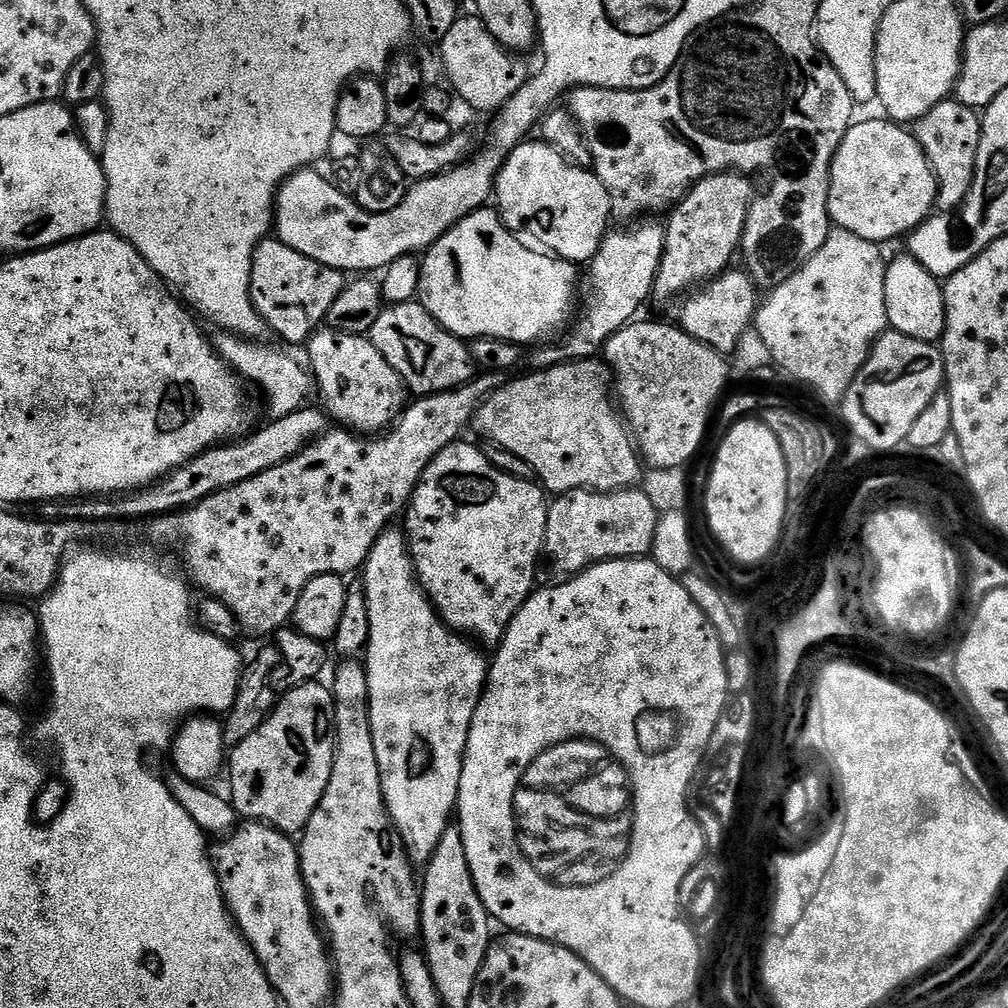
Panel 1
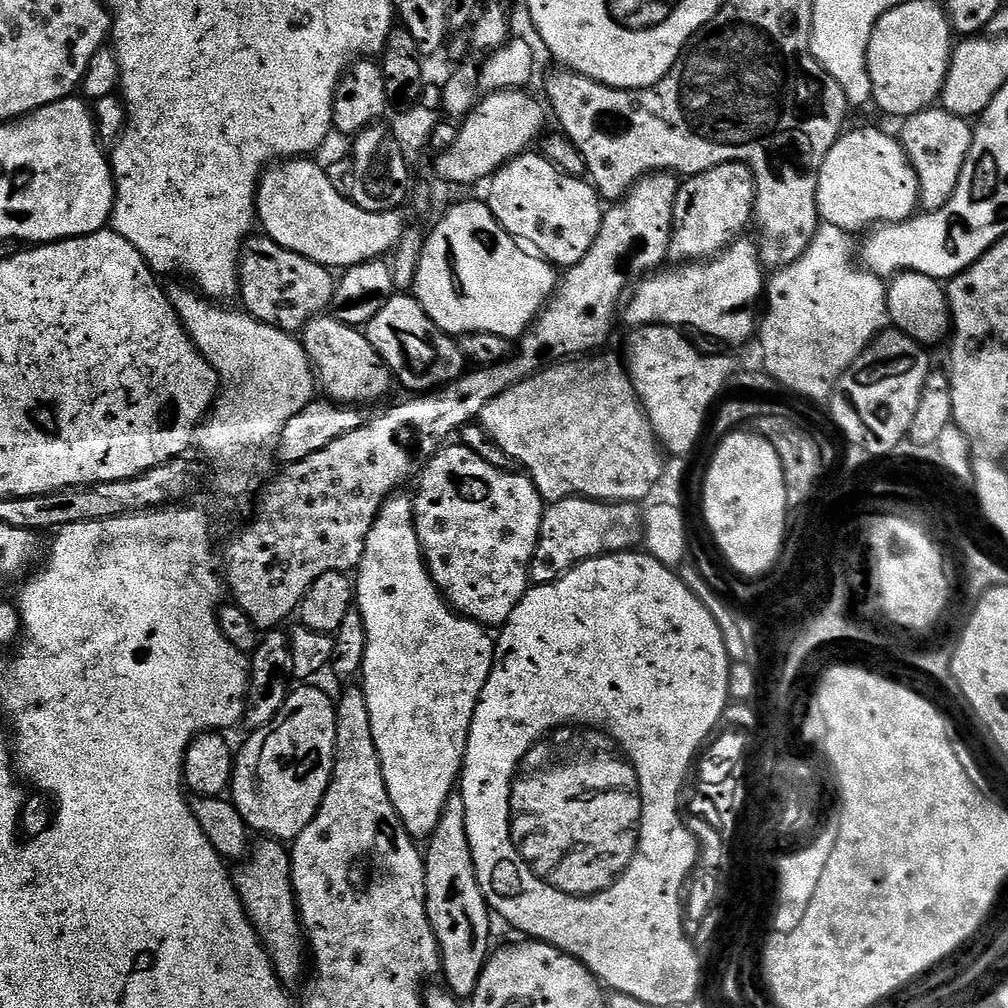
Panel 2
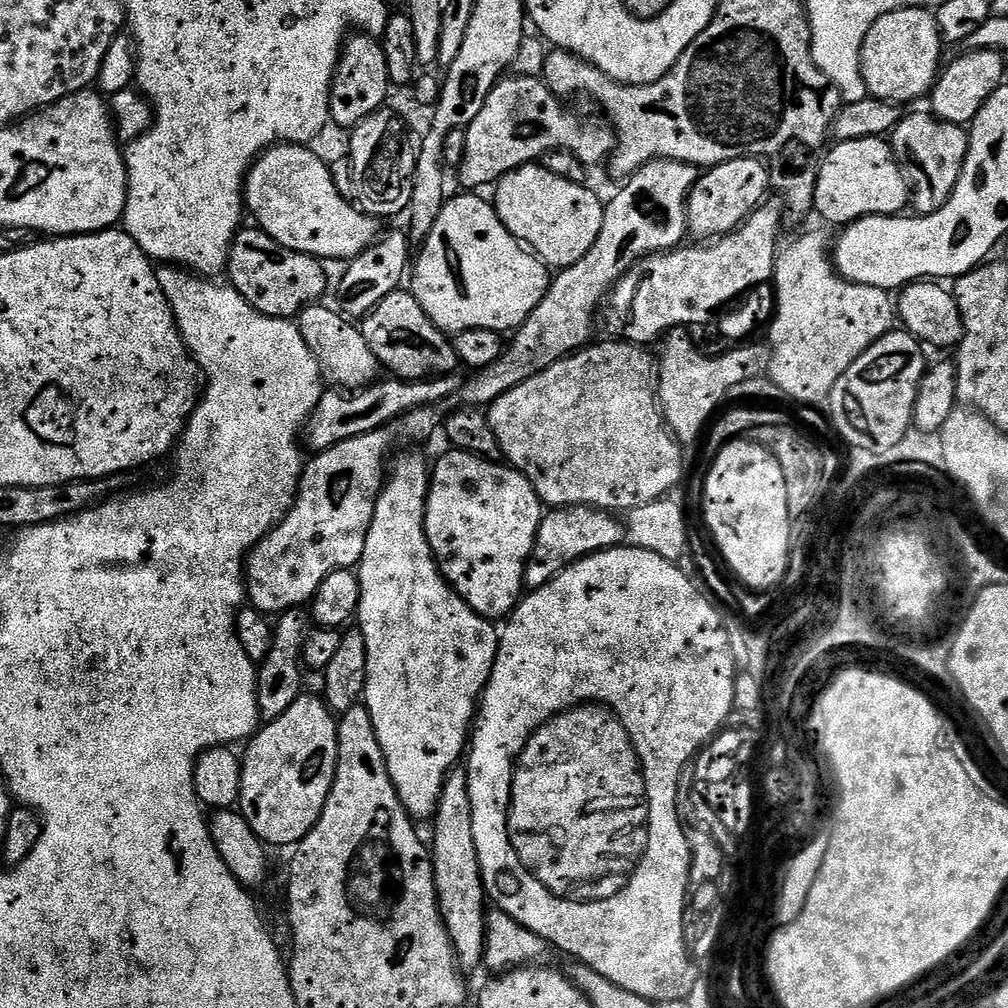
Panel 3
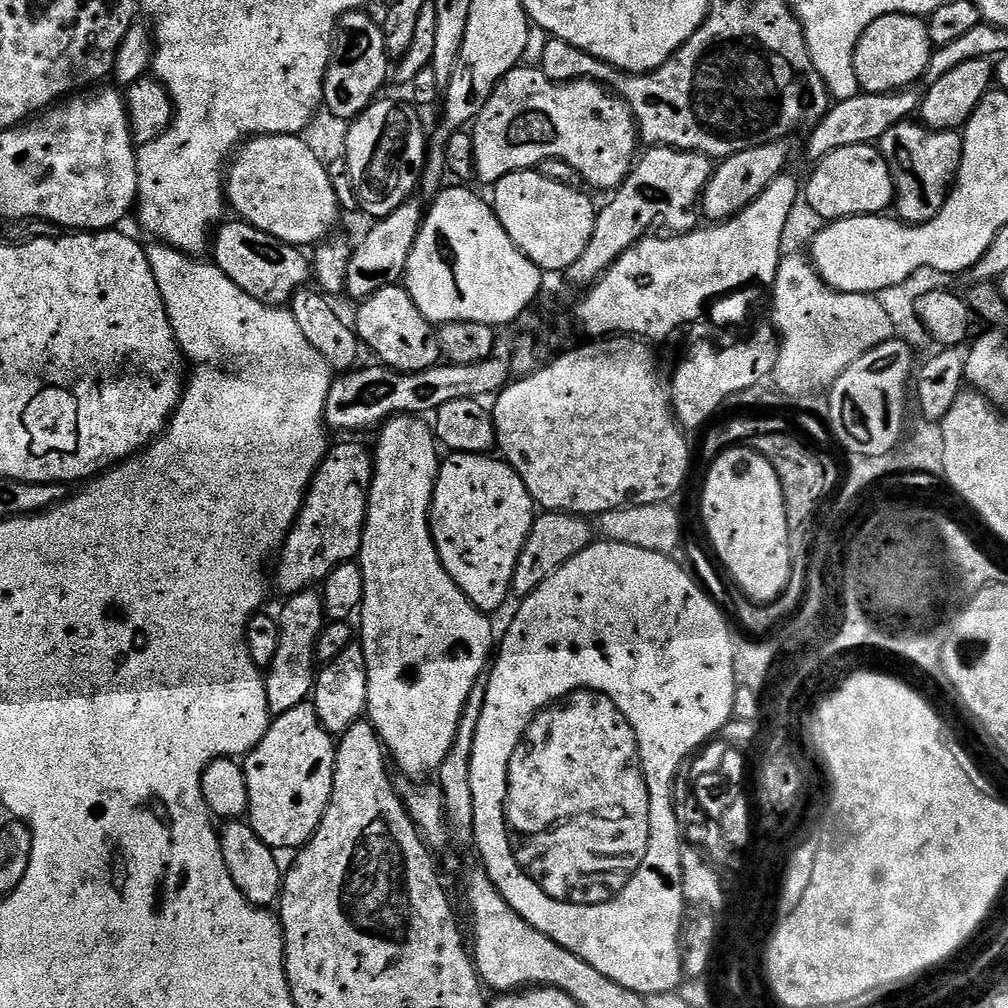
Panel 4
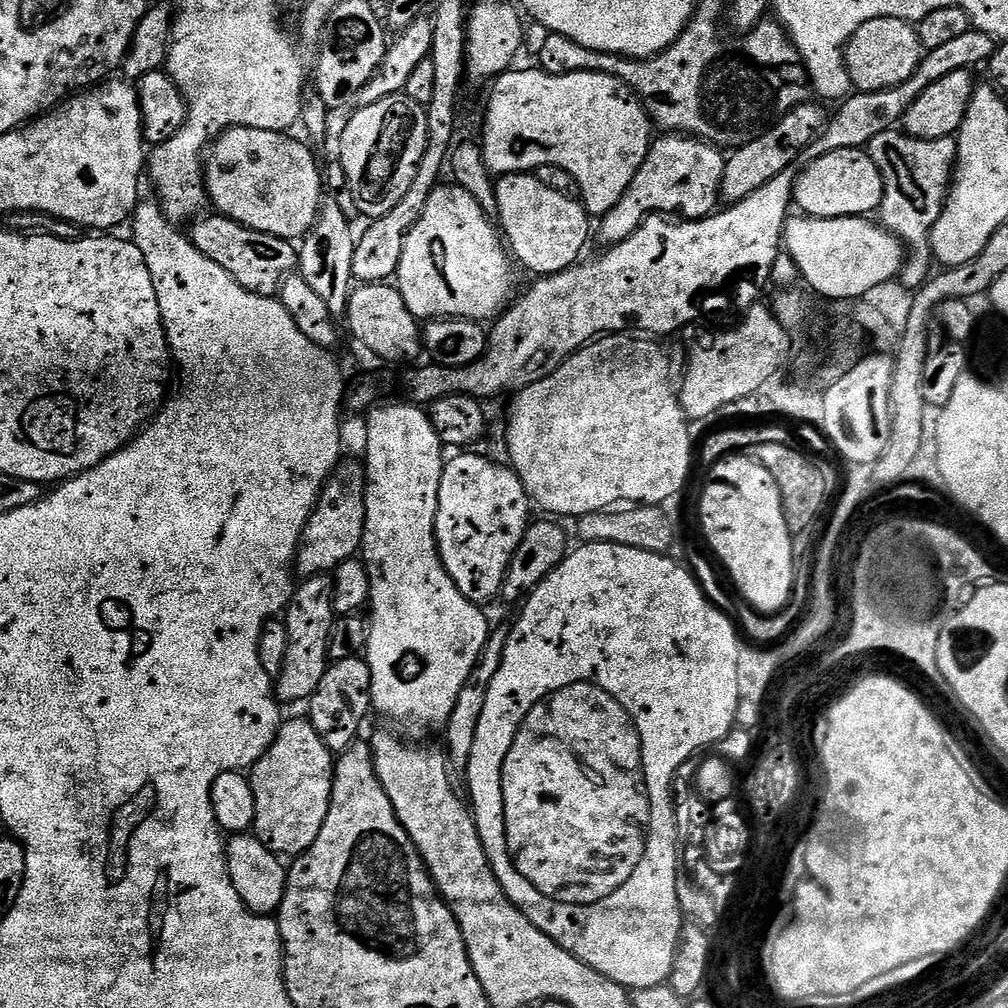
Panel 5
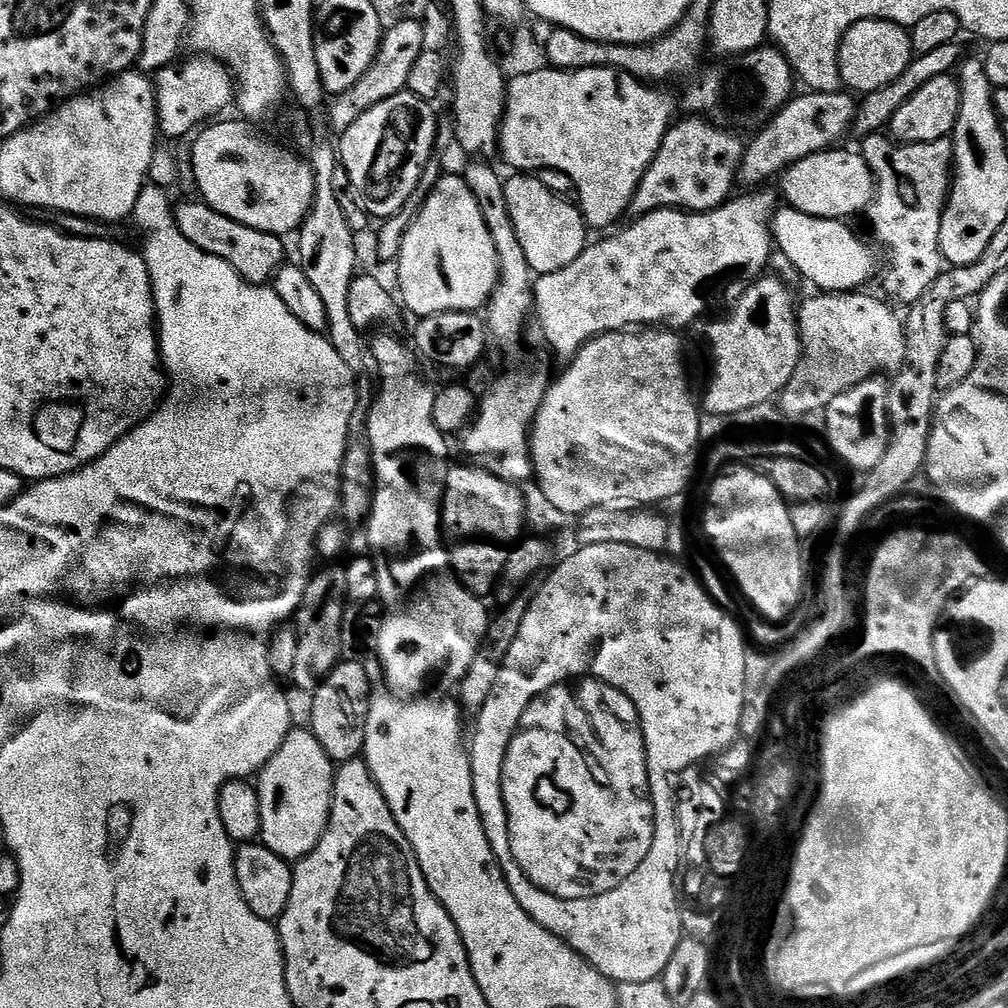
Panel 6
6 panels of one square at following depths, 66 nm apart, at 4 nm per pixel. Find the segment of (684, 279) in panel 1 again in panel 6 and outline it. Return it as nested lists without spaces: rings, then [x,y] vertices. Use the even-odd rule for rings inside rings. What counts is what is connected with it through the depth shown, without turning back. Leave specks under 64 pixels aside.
[[[807,90],[793,95],[792,99],[755,133],[756,137],[747,141],[744,157],[740,163],[739,179],[748,184],[760,184],[763,180],[775,181],[783,173],[784,169],[790,167],[794,162],[812,155],[814,152],[829,151],[847,132],[853,131],[856,122],[856,110],[858,100],[853,93],[847,90],[839,92],[810,92]]]

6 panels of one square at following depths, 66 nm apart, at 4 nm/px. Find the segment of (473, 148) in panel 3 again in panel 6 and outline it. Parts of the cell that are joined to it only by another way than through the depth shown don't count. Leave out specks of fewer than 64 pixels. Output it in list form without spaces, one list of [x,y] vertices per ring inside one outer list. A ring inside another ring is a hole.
[[[547,67],[536,74],[511,78],[504,103],[504,121],[500,124],[499,155],[504,155],[512,170],[553,168],[562,170],[562,174],[570,174],[584,223],[592,230],[611,229],[621,223],[620,215],[631,209],[640,180],[650,162],[654,162],[662,138],[673,123],[672,96],[660,91],[664,90],[613,68],[579,68],[563,72]]]

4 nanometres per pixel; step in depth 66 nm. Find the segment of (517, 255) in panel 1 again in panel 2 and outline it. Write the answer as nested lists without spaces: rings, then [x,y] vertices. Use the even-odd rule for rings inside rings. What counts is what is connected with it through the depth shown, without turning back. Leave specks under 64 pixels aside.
[[[480,199],[454,205],[430,228],[411,291],[425,314],[453,338],[465,332],[519,338],[551,300],[557,283],[557,269],[521,246]]]

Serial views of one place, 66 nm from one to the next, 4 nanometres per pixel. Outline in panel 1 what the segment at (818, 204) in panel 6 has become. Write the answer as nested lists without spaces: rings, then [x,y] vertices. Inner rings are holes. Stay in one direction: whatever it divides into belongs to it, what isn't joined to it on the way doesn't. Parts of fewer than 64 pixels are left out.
[[[887,118],[853,123],[838,146],[828,174],[831,223],[877,242],[907,237],[933,215],[935,177],[913,133]]]

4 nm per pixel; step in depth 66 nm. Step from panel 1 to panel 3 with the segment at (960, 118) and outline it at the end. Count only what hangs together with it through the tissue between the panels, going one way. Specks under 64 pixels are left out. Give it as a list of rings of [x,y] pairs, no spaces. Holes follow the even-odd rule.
[[[928,110],[912,112],[909,116],[908,113],[901,115],[900,121],[892,129],[892,153],[909,185],[914,186],[914,208],[916,204],[915,211],[919,215],[928,216],[936,212],[952,197],[966,162],[968,137],[969,133],[961,125],[940,120]]]

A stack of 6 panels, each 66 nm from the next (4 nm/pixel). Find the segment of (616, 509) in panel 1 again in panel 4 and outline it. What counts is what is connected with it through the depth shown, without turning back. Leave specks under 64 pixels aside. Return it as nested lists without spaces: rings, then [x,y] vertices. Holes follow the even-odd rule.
[[[541,511],[532,522],[532,529],[518,558],[511,595],[516,598],[529,596],[547,576],[557,572],[566,562],[570,562],[570,558],[586,550],[594,540],[592,528],[588,524],[591,523],[585,517],[573,516],[571,512]]]

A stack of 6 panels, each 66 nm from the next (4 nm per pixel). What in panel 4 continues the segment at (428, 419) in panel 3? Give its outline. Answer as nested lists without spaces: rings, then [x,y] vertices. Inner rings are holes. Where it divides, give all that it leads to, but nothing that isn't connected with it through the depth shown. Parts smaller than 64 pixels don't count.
[[[340,444],[331,449],[312,477],[300,517],[278,553],[276,584],[284,594],[319,585],[339,564],[360,555],[364,519],[368,517],[368,491],[372,488],[374,456],[360,444]]]

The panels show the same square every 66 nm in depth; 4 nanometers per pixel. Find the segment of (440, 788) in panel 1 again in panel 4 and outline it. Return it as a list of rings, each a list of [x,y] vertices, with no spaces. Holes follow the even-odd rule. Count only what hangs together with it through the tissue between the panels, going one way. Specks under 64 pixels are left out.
[[[393,416],[379,432],[374,447],[372,488],[368,491],[368,517],[364,519],[358,557],[364,579],[364,600],[358,613],[358,640],[366,654],[368,671],[366,716],[380,735],[391,761],[408,775],[416,776],[412,778],[424,778],[427,772],[439,773],[442,758],[446,758],[450,746],[454,746],[462,706],[466,706],[474,682],[485,675],[489,667],[494,652],[492,624],[488,621],[491,619],[475,608],[462,590],[458,590],[454,578],[450,578],[442,566],[432,541],[432,495],[442,456],[436,453],[438,441],[429,421],[420,416]]]

